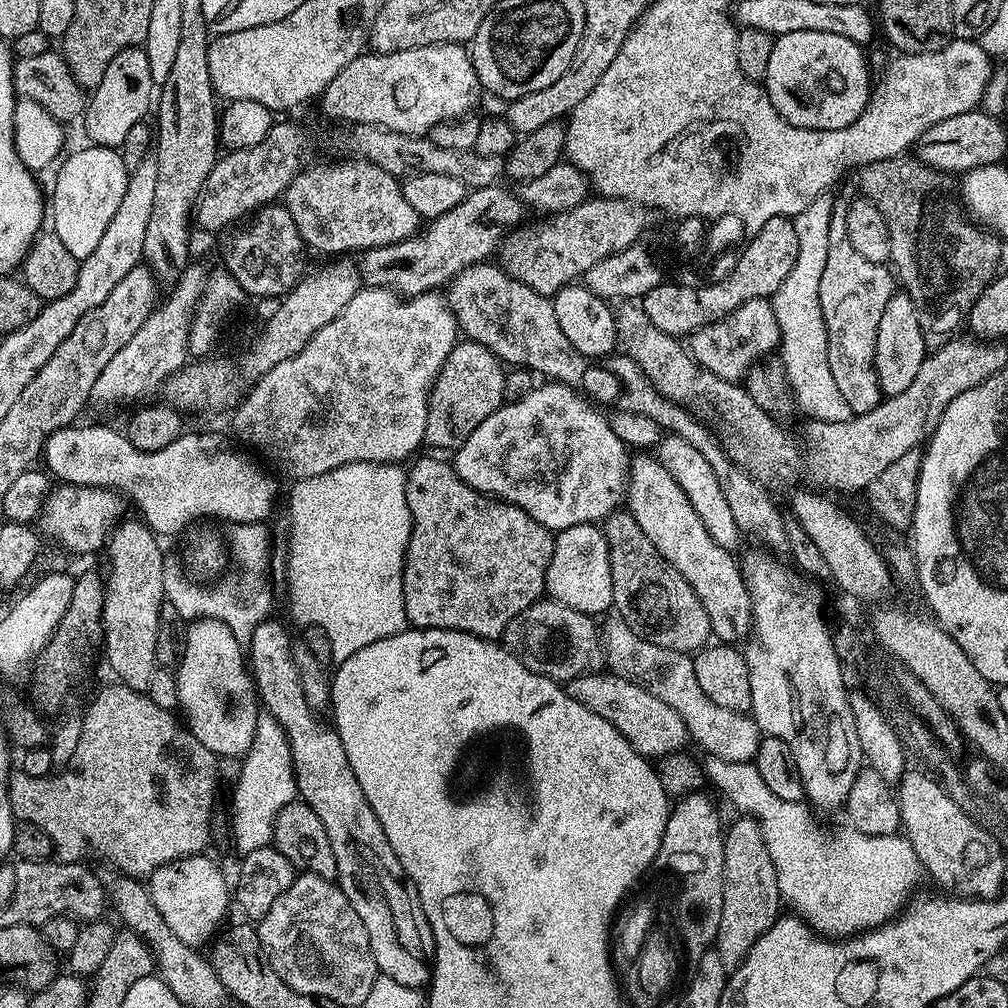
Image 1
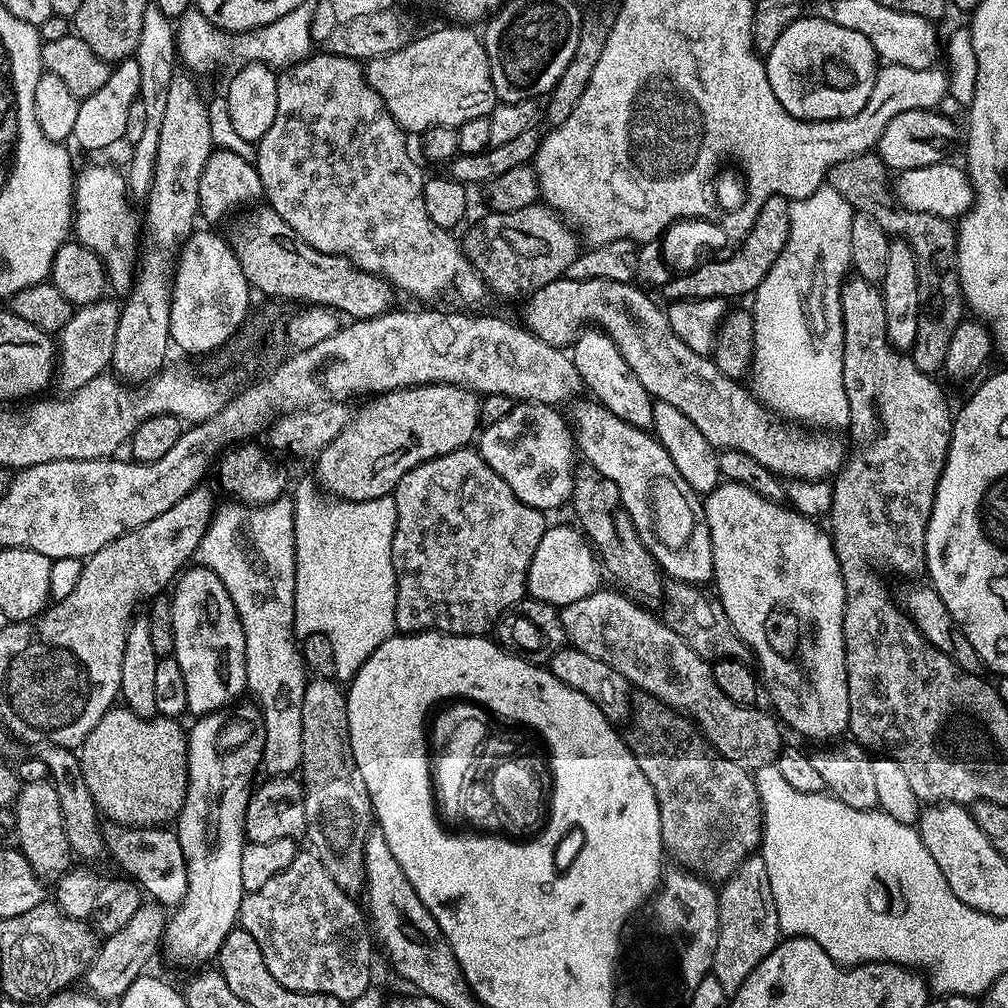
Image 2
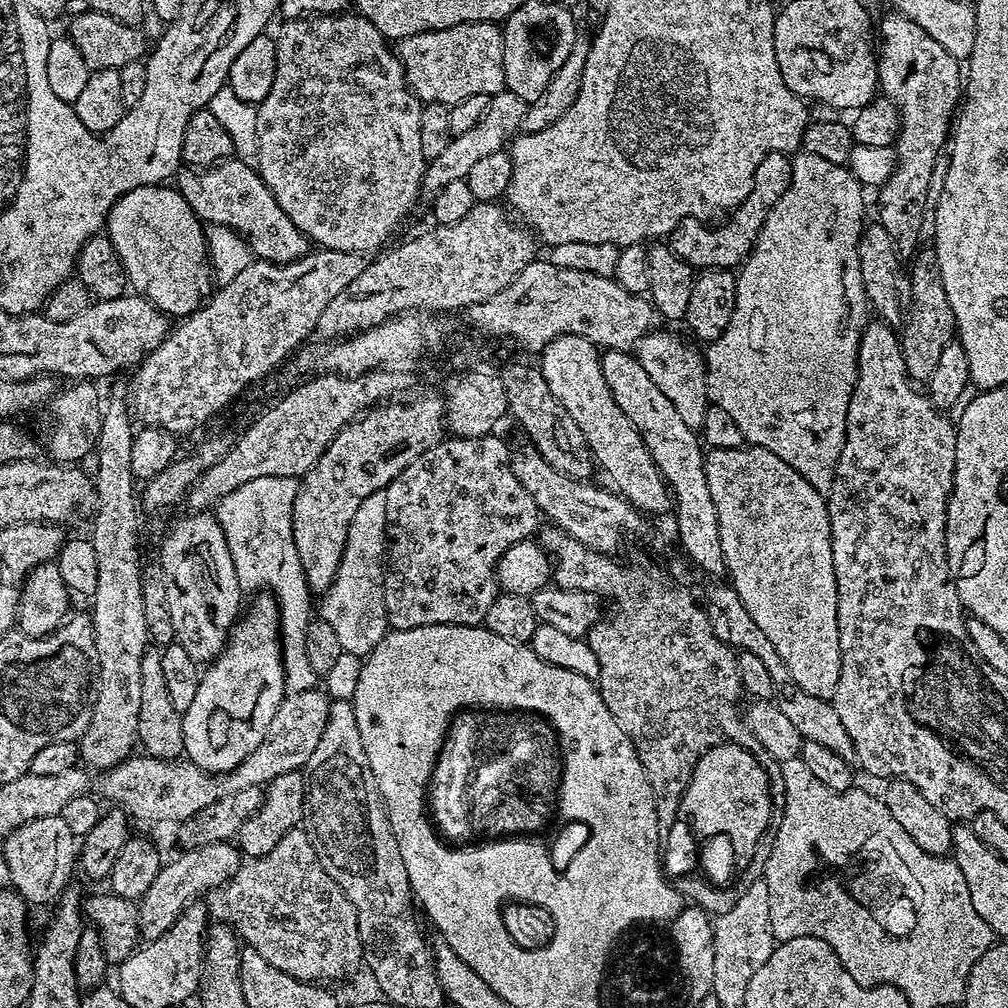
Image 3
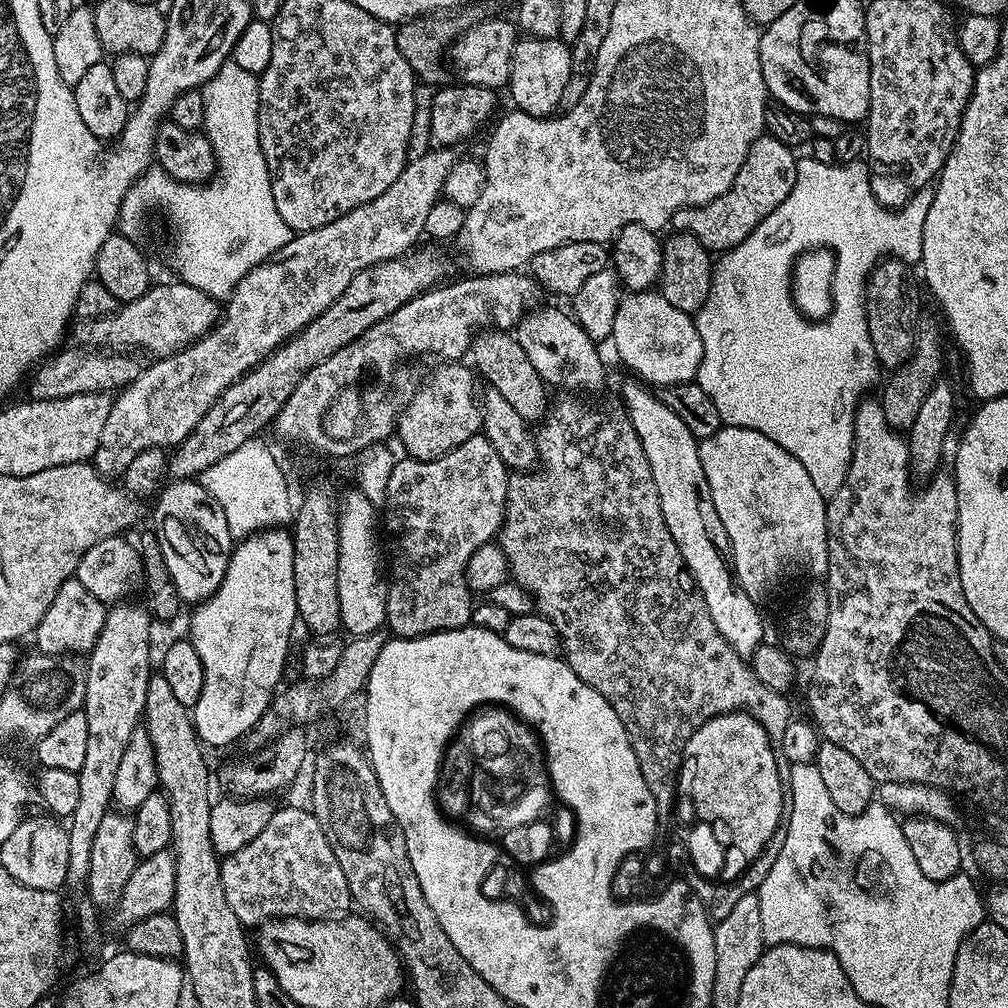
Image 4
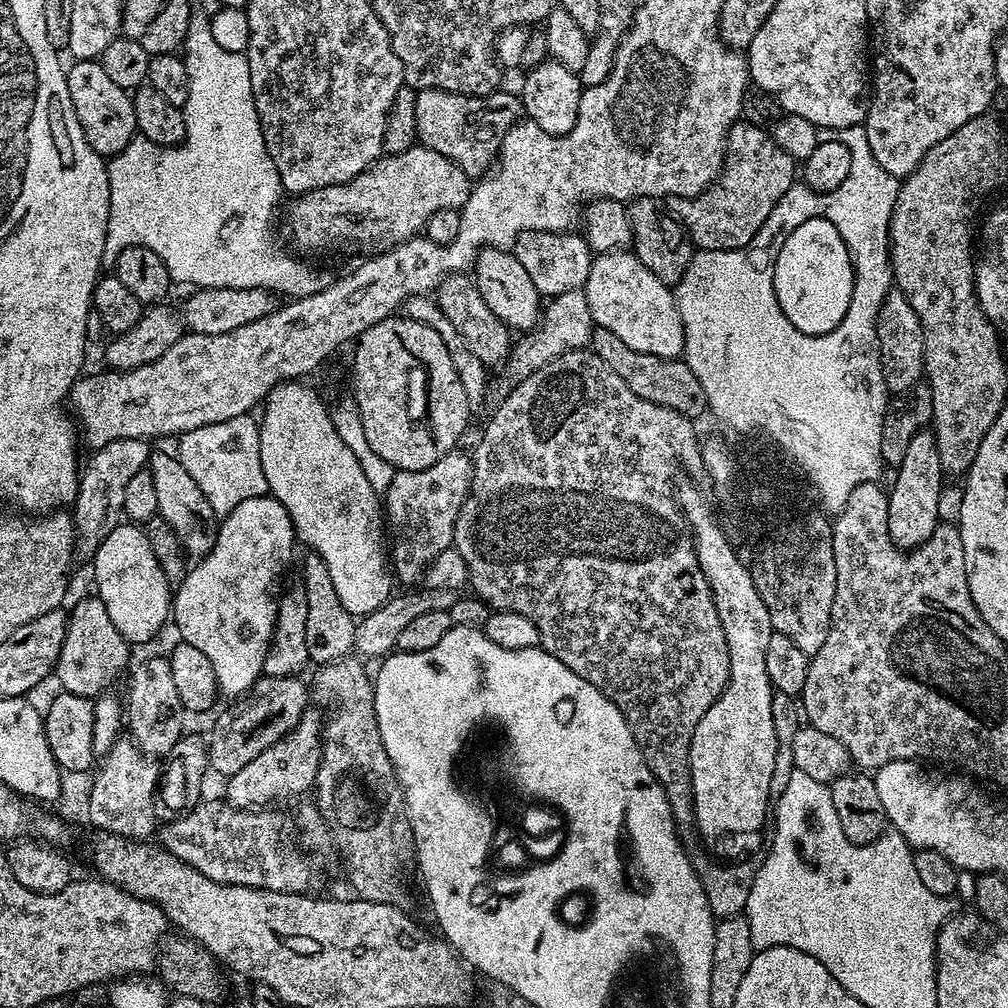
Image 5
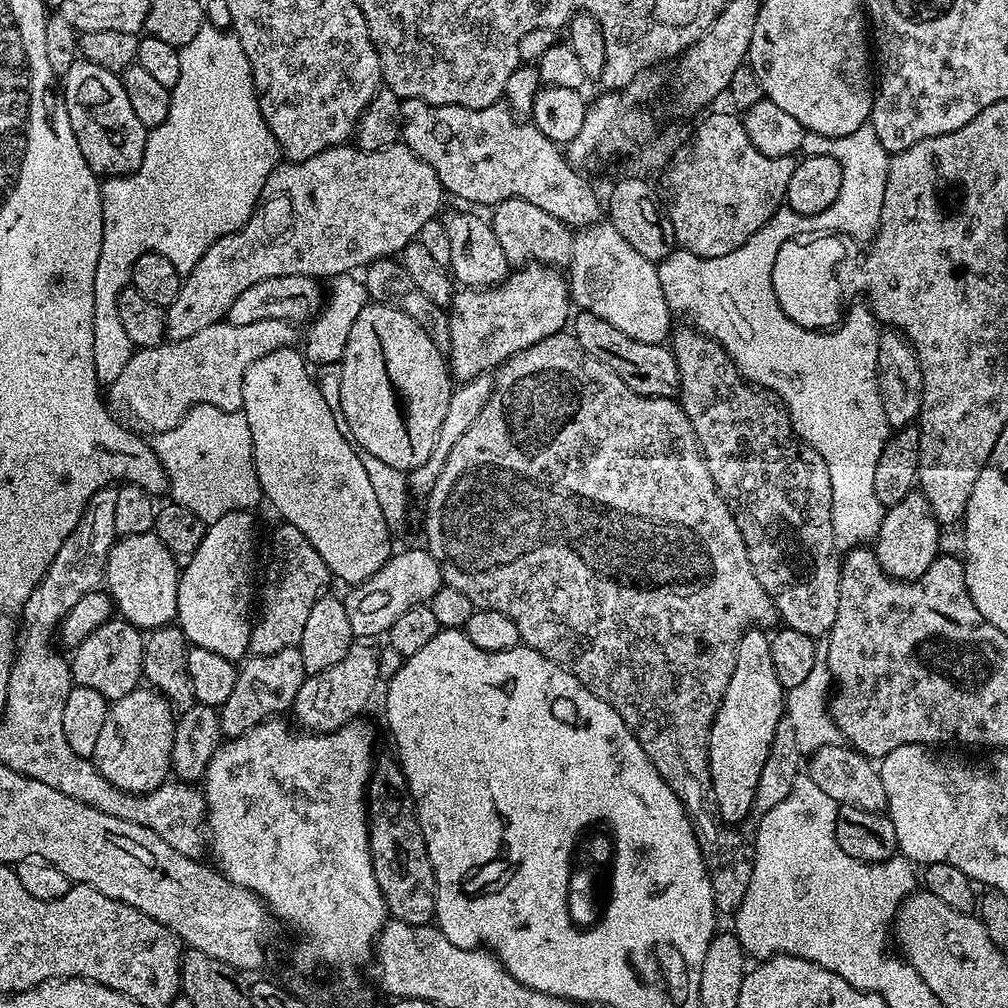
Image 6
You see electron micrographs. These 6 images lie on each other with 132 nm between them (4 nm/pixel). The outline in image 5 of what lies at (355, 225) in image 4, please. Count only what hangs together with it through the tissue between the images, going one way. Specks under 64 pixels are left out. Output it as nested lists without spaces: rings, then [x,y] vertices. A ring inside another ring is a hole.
[[[122,438],[95,449],[91,455],[80,473],[80,488],[76,491],[74,501],[78,552],[85,558],[95,556],[106,534],[110,534],[110,530],[114,530],[125,519],[126,485],[130,478],[134,478],[134,474],[145,471],[150,460],[150,444],[149,441],[138,438]]]

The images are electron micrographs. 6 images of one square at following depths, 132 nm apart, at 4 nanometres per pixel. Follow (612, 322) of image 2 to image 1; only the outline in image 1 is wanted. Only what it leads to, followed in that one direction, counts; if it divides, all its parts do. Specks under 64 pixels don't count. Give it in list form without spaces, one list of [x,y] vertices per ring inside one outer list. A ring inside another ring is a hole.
[[[620,302],[615,305],[614,308],[616,314],[616,338],[619,347],[631,358],[634,362],[638,362],[638,366],[646,374],[646,378],[654,387],[657,388],[660,393],[663,394],[668,400],[672,400],[675,404],[680,405],[681,408],[687,410],[693,417],[703,418],[705,421],[716,419],[714,423],[714,431],[717,436],[720,437],[720,444],[726,450],[726,454],[732,459],[735,464],[747,468],[757,480],[761,482],[768,482],[768,479],[776,480],[779,476],[785,476],[788,480],[800,480],[804,479],[808,486],[820,486],[816,484],[829,484],[832,488],[837,488],[840,492],[856,492],[859,490],[867,489],[870,482],[874,482],[874,478],[878,478],[878,474],[882,474],[882,470],[886,470],[886,466],[894,466],[894,462],[898,462],[898,458],[902,458],[902,454],[907,452],[917,451],[927,441],[928,437],[931,436],[932,431],[938,426],[938,422],[942,418],[944,413],[944,407],[950,402],[962,394],[966,390],[970,390],[974,386],[978,386],[982,382],[989,380],[994,374],[998,374],[1001,368],[1005,367],[1006,360],[1004,360],[1004,352],[999,348],[999,343],[989,342],[983,338],[967,338],[968,340],[956,340],[956,338],[950,338],[943,344],[942,347],[929,351],[925,355],[922,367],[918,369],[918,375],[915,376],[914,382],[910,382],[910,386],[906,386],[906,390],[902,390],[902,394],[897,396],[889,396],[881,399],[878,406],[874,406],[874,410],[869,412],[857,412],[849,420],[843,420],[842,422],[826,422],[825,420],[814,420],[809,419],[808,425],[800,432],[800,444],[783,428],[781,421],[777,417],[766,414],[766,410],[762,410],[762,406],[758,406],[758,402],[754,402],[754,398],[750,398],[748,391],[743,388],[739,383],[731,380],[723,380],[718,378],[714,374],[710,374],[702,367],[702,365],[696,361],[691,352],[688,351],[687,347],[677,337],[671,336],[670,334],[664,333],[662,330],[658,330],[658,326],[654,326],[654,322],[650,322],[650,318],[646,318],[643,307],[636,302]]]

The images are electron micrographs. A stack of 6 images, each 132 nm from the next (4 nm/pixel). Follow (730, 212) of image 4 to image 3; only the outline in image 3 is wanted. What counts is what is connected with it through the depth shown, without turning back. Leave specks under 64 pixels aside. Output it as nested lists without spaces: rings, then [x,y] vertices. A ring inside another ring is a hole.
[[[781,153],[762,158],[758,162],[758,170],[754,170],[750,194],[736,208],[732,209],[725,224],[708,229],[703,220],[683,220],[674,230],[668,233],[666,243],[668,249],[692,270],[736,270],[744,259],[752,252],[758,234],[770,214],[770,210],[786,194],[788,183],[792,177],[792,166],[787,157]]]

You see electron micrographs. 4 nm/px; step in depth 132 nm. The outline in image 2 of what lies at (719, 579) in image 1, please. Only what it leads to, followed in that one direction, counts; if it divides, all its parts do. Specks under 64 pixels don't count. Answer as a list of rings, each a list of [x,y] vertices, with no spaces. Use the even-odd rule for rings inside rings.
[[[577,399],[571,405],[572,416],[570,412],[570,423],[578,443],[579,455],[587,463],[594,465],[603,476],[610,478],[614,486],[618,486],[620,503],[628,512],[640,539],[648,545],[648,553],[655,558],[661,571],[672,580],[681,580],[684,584],[707,585],[712,580],[714,554],[701,493],[693,490],[690,482],[686,482],[686,478],[678,474],[678,466],[674,466],[670,454],[666,454],[666,450],[651,431],[635,428],[633,424],[610,414],[610,410],[606,410],[606,406],[595,399],[584,399]]]

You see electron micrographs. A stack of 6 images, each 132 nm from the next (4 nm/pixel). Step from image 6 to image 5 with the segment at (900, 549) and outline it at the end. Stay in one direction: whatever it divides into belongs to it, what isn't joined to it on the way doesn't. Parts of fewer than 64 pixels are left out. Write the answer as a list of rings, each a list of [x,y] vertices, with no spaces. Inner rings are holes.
[[[925,430],[914,434],[902,462],[895,465],[896,481],[888,493],[888,533],[893,544],[911,550],[926,542],[934,534],[936,525],[941,523],[940,483],[946,480],[942,464],[938,462],[938,446],[934,434]]]

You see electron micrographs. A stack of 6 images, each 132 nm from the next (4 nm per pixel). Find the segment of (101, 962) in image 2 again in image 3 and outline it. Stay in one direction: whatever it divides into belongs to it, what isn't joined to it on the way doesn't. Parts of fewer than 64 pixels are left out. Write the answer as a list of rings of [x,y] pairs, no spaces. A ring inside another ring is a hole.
[[[215,840],[201,848],[189,848],[179,853],[177,860],[165,863],[158,870],[150,890],[138,902],[138,919],[140,934],[145,941],[157,940],[178,922],[178,918],[191,904],[201,899],[203,892],[211,888],[223,889],[232,875],[240,868],[242,853],[235,843],[226,840]]]

